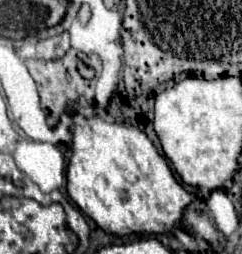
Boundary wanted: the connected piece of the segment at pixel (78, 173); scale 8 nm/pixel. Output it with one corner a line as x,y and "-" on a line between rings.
79,117
73,131
71,151
73,155
67,167
67,193
83,213
87,213
103,231
111,235
169,235
173,227
181,225
187,205
195,201
195,195
183,189
183,185
171,173
167,161
137,127
107,123
101,117

